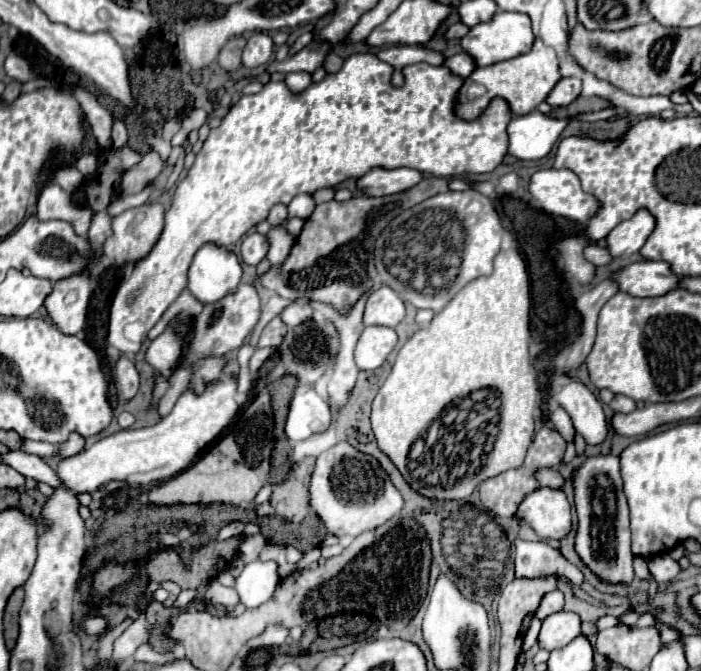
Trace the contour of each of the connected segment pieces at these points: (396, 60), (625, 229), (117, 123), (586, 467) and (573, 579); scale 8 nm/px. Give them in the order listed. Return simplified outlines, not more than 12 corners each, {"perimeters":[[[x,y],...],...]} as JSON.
{"perimeters":[[[391,46],[377,56],[395,68],[427,62],[441,66],[439,52],[421,46]],[[639,210],[607,234],[613,258],[633,256],[651,234],[653,216]],[[113,118],[113,144],[127,144],[127,128],[123,118]],[[613,454],[571,472],[575,552],[631,584],[629,510]],[[515,542],[515,578],[583,574],[545,542]]]}

